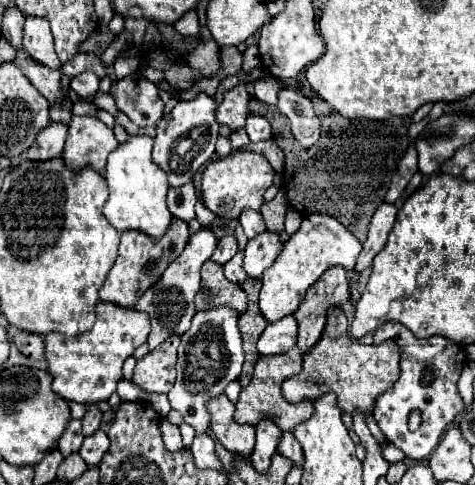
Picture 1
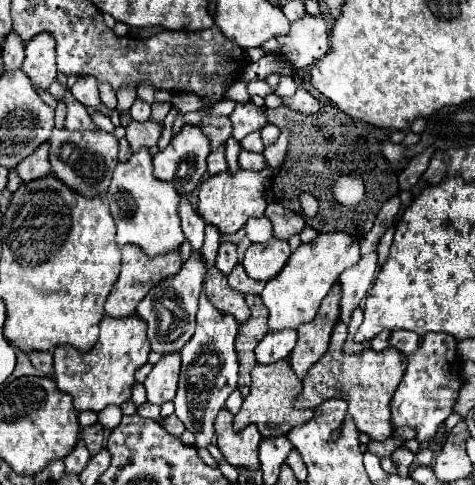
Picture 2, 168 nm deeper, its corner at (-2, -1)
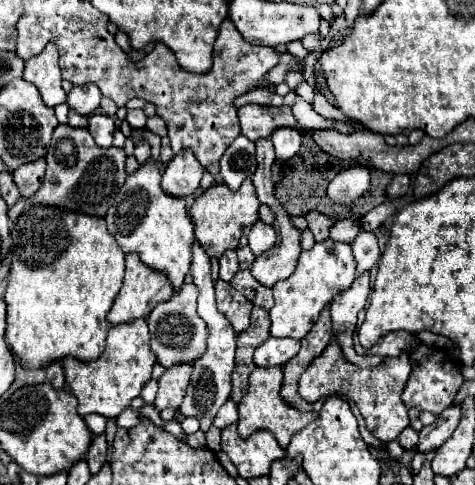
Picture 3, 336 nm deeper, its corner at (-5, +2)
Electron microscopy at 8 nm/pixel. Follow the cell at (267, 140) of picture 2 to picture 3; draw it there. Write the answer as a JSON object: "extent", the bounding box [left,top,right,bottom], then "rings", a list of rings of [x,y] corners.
{"extent":[270,128,302,160],"rings":[[[278,128],[278,130],[274,130],[270,140],[274,144],[278,160],[288,160],[288,158],[296,156],[302,146],[302,134],[294,128]]]}

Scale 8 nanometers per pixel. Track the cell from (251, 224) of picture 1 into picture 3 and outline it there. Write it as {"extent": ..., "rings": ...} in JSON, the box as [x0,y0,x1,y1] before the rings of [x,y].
{"extent":[248,222,276,256],"rings":[[[256,222],[248,234],[248,246],[254,252],[254,256],[260,256],[260,252],[266,252],[276,244],[276,232],[272,226],[264,222]]]}

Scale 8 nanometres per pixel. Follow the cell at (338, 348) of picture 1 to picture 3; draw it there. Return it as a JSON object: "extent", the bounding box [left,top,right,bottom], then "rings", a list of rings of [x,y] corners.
{"extent":[298,340,410,442],"rings":[[[334,340],[324,350],[324,354],[320,354],[300,376],[298,394],[302,400],[306,400],[310,404],[322,400],[322,398],[328,398],[332,394],[350,398],[358,406],[360,414],[364,416],[368,430],[378,440],[390,442],[390,440],[396,440],[398,434],[410,424],[408,408],[402,402],[402,390],[404,390],[404,384],[408,382],[408,376],[410,376],[410,360],[408,360],[406,352],[402,352],[396,358],[386,358],[376,368],[358,368],[342,358],[342,350],[340,350],[338,342]]]}

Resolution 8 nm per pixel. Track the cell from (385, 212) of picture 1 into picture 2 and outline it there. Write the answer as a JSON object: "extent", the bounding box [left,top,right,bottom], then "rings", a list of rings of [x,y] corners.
{"extent":[339,251,377,323],"rings":[[[373,251],[373,255],[365,255],[357,265],[345,269],[339,275],[339,283],[343,287],[343,299],[341,299],[341,321],[343,323],[349,323],[353,309],[361,305],[361,299],[371,289],[375,271],[377,271],[377,251]]]}

